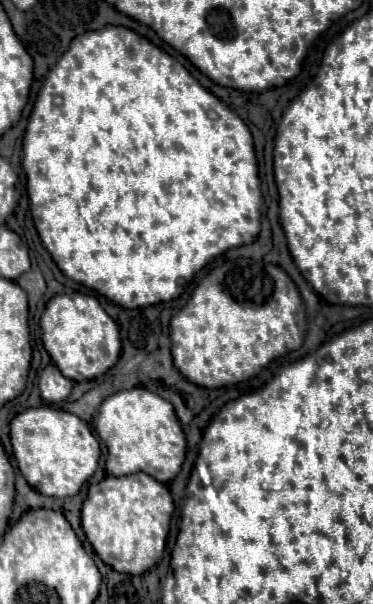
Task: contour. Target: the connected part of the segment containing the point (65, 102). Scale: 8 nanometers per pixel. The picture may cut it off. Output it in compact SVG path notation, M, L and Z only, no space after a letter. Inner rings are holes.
M107 26L103 30L77 36L69 44L69 50L51 68L37 96L23 138L23 170L27 174L27 194L31 200L31 216L35 228L61 272L75 282L97 290L99 294L123 308L143 308L179 298L193 274L199 272L211 258L223 254L229 248L249 244L259 234L263 196L261 180L257 174L253 138L247 124L225 102L205 90L185 70L183 64L153 46L147 38L141 38L137 32L123 26Z

